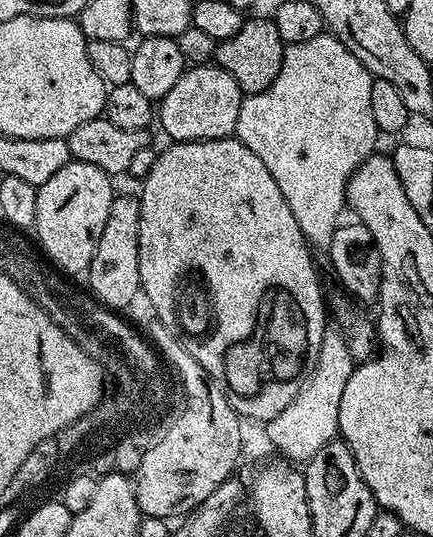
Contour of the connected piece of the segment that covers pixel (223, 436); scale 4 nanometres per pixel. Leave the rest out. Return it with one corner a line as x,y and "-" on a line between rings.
159,321
153,322
152,339
156,342
156,351
161,355
171,356
172,362
180,368
180,374
184,375
184,384
187,387
186,403
182,405
180,414
180,423
168,431
168,439
160,443
160,447
155,447
149,452
143,452
141,464
134,473
134,482
136,484
136,500
140,506
141,516
150,518
160,518
172,521
175,515
184,517
189,512
195,510
200,502
205,501
210,493
217,489
218,485
234,475
237,470
236,462
242,459
239,447
239,421
241,416
237,415
236,410
228,403
224,396
224,391
216,383
209,379
206,369
178,341
166,325

